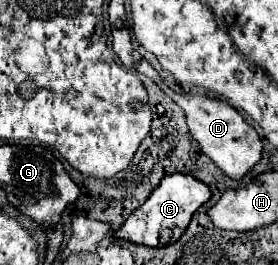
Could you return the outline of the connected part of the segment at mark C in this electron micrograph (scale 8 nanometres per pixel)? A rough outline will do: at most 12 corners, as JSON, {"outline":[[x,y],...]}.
{"outline":[[170,174],[114,232],[134,244],[176,242],[210,188]]}

